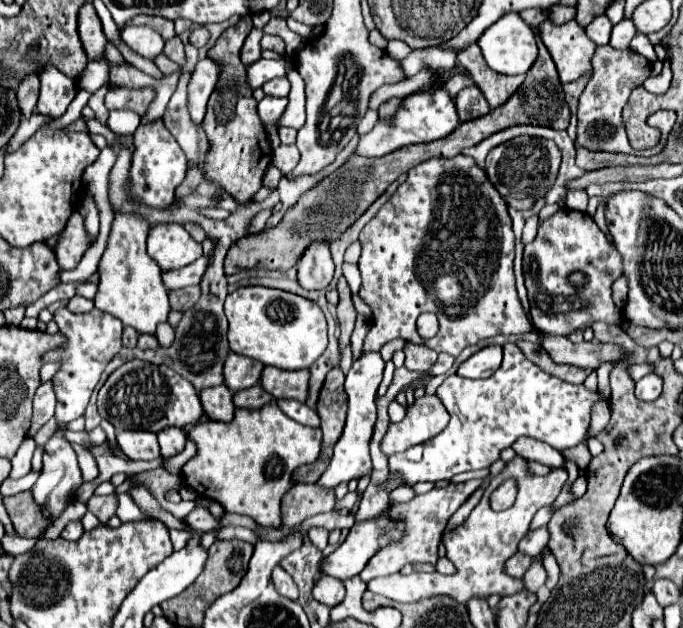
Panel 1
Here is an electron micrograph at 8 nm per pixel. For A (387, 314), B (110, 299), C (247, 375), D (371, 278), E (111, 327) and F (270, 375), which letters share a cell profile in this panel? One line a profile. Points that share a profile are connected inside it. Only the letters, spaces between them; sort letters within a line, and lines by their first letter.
A D
B
C
E
F

